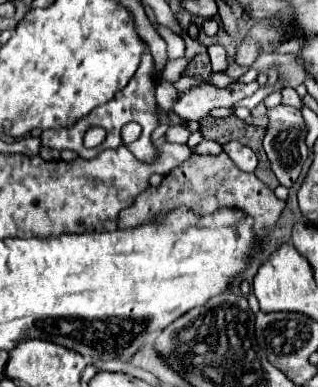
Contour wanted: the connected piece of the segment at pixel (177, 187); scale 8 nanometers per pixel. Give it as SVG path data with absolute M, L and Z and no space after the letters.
M194 153L190 159L186 159L186 163L170 171L170 175L164 177L160 187L148 187L134 199L130 207L122 209L118 215L118 227L120 229L136 227L138 223L144 223L144 219L150 219L154 213L168 211L174 207L188 207L198 215L212 213L220 207L240 207L242 211L248 211L248 215L254 219L258 239L264 239L278 221L284 209L284 201L276 199L274 193L254 173L244 173L238 167L234 167L232 159L226 153L220 155Z

